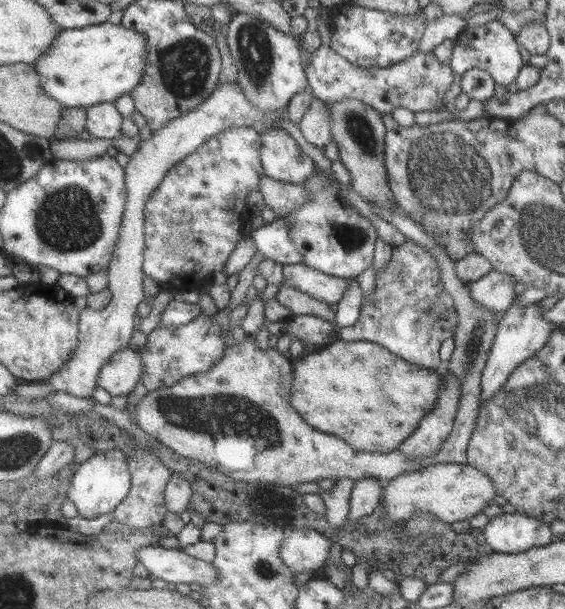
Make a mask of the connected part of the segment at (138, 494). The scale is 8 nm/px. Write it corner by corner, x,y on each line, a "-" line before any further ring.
147,450
134,452
127,460
127,469
131,476
129,491
112,512
113,520
134,528
152,528
160,525
162,519
169,514
164,506
163,490
172,472
154,456
153,452

